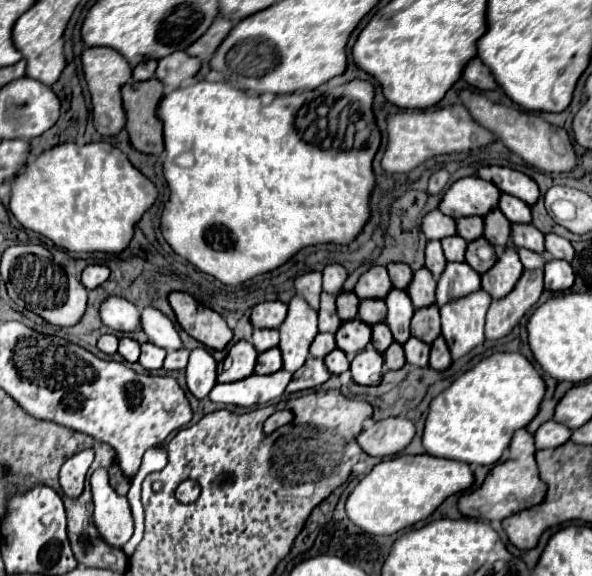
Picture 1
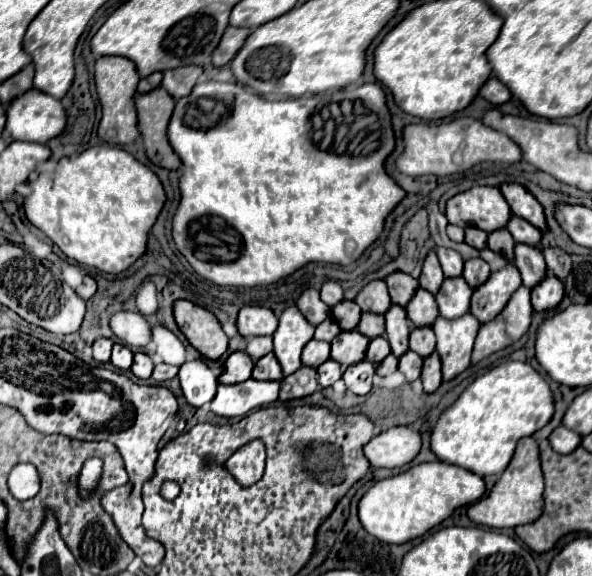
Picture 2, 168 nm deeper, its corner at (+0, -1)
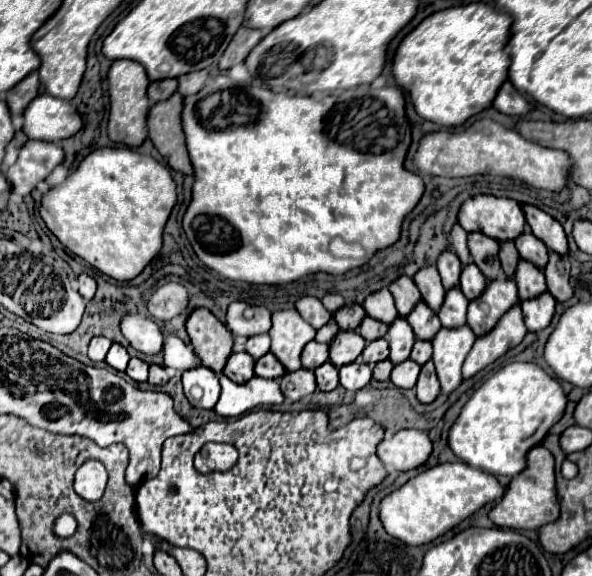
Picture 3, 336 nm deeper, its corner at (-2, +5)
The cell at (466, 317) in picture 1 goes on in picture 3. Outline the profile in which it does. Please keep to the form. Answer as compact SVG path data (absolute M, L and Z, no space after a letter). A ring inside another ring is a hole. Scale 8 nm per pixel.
M463 324L459 328L441 328L435 338L433 338L433 362L437 368L437 376L441 382L441 390L445 394L453 392L463 376L461 376L461 366L465 356L469 354L473 342L475 342L475 332Z

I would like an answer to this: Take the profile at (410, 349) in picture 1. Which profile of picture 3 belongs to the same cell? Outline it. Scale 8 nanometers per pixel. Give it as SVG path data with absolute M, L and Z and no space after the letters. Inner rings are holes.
M407 358L407 360L403 360L401 364L395 364L395 368L393 368L393 372L391 372L391 382L393 382L397 388L415 388L419 370L421 370L421 366L419 366L415 360Z

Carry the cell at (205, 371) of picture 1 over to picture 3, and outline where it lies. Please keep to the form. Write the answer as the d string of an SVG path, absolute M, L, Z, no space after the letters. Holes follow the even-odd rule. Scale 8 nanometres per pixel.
M195 366L183 372L183 388L191 406L213 408L221 392L219 374L207 366Z

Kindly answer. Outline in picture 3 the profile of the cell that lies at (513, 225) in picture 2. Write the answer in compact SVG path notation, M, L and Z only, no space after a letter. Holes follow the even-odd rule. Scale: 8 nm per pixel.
M525 230L519 238L515 238L515 244L517 244L519 254L525 260L531 260L533 264L539 264L539 268L545 268L545 264L547 264L547 248L539 238L535 238L535 234Z

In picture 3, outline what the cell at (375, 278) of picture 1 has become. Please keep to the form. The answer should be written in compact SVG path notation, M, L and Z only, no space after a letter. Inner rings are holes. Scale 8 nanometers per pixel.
M387 288L369 294L363 302L363 308L365 308L367 316L381 320L385 324L391 324L391 320L395 320L395 314L397 314L397 308L393 304L393 296Z

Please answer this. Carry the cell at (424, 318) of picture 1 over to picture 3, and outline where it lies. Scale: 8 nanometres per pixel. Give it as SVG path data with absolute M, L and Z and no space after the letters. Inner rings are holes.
M417 340L415 346L413 346L413 352L411 352L411 358L417 362L417 364L425 364L433 354L433 346L429 340Z

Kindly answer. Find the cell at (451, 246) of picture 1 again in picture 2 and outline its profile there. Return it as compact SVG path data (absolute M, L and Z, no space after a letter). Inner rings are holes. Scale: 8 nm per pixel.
M437 248L437 256L439 256L439 264L441 264L441 270L443 270L445 278L461 276L463 258L459 256L459 252L449 250L449 248Z

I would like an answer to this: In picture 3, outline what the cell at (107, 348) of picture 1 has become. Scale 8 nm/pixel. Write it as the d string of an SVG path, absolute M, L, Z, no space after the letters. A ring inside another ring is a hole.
M95 336L93 340L91 340L91 344L89 344L89 358L93 360L93 362L103 362L105 360L105 356L107 356L107 350L111 348L111 340L109 338L105 338L105 336Z

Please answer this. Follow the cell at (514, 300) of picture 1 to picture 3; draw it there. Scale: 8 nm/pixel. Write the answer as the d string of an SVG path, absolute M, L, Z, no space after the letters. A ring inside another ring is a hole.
M517 302L499 318L499 322L495 324L491 332L487 332L485 336L477 336L463 364L463 378L471 378L479 370L483 370L487 364L495 362L509 348L517 346L525 334L527 334L527 326L523 320L521 302Z

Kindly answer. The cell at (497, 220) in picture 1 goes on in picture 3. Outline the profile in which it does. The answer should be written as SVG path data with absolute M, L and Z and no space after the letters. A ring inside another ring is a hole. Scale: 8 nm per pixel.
M503 240L499 242L499 260L501 260L501 268L503 272L511 278L515 268L517 268L517 262L519 262L519 252L515 248L515 242L513 240Z

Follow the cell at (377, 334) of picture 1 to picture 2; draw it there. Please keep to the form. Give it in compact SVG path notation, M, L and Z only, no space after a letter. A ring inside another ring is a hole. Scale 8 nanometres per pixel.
M379 336L379 338L373 338L369 342L369 348L367 348L367 360L373 362L373 364L379 364L381 360L385 360L387 356L391 354L391 348L389 348L389 342Z

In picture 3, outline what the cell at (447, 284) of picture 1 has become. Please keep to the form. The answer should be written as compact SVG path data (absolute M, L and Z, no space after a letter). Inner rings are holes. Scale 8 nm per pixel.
M455 286L451 290L447 290L445 294L445 302L439 310L439 320L443 326L447 328L455 328L461 326L465 322L465 314L467 314L467 304L469 300L465 298L465 294Z

